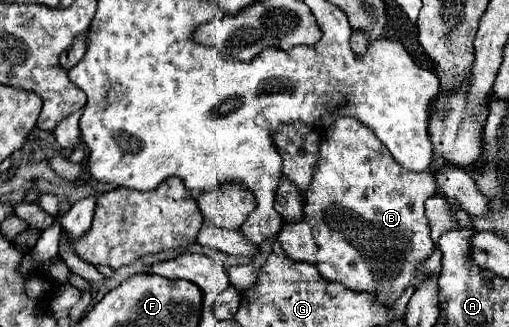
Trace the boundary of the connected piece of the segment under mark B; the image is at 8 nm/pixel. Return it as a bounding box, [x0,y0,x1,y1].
[277,117,439,301]

